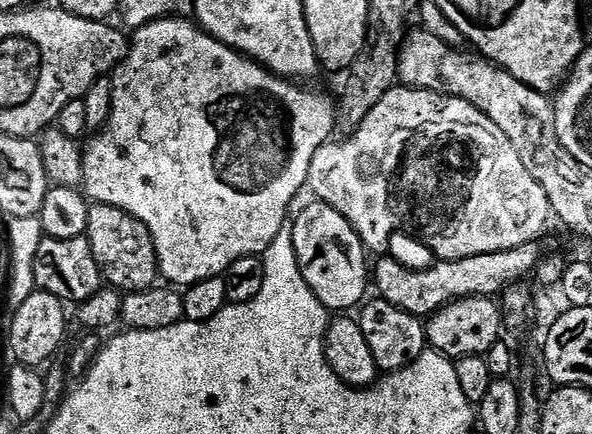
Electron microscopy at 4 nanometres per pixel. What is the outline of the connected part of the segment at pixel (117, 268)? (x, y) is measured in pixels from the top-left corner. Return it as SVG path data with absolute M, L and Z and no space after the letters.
M94 202L88 211L88 242L102 278L108 286L126 293L142 293L154 288L159 279L157 252L147 227L119 208Z

